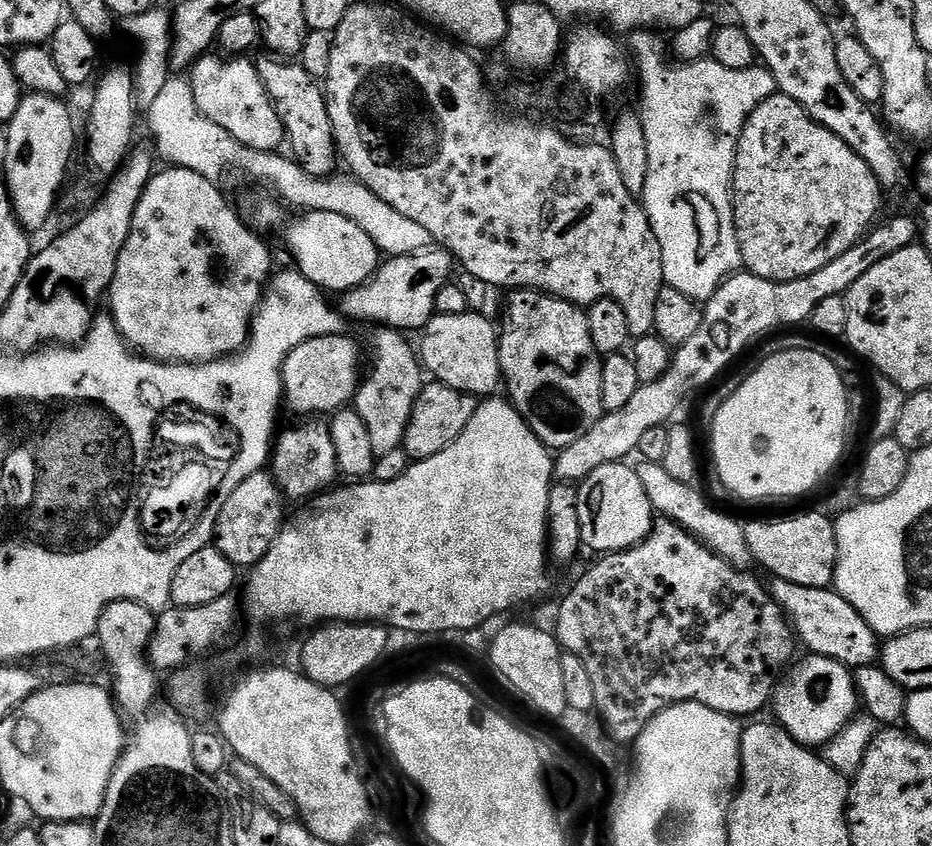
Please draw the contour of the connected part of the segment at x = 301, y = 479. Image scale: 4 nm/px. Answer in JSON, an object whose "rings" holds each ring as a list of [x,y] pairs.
{"rings":[[[316,418],[296,423],[300,424],[286,429],[281,436],[279,433],[275,437],[270,457],[270,475],[277,489],[289,501],[307,502],[337,483],[338,469],[334,444],[328,433],[328,424]]]}

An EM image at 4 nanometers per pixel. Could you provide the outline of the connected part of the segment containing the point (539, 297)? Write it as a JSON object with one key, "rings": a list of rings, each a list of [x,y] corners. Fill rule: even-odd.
{"rings":[[[516,290],[509,296],[512,297],[509,298],[508,305],[504,308],[504,328],[502,324],[498,332],[500,338],[500,375],[503,387],[505,389],[508,387],[508,393],[506,393],[507,399],[510,401],[512,407],[515,408],[517,414],[528,423],[534,435],[549,450],[559,450],[566,446],[574,446],[574,442],[578,442],[578,438],[582,438],[582,434],[586,434],[586,430],[590,430],[590,426],[594,426],[594,422],[598,422],[600,417],[605,413],[602,406],[602,357],[596,351],[594,342],[590,338],[588,313],[581,305],[571,304],[557,296],[550,296],[547,292]]]}

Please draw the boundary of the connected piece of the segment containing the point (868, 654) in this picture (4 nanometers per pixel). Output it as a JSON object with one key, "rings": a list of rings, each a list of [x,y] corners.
{"rings":[[[773,579],[770,584],[770,591],[776,600],[776,605],[783,610],[784,615],[788,617],[788,622],[792,626],[793,633],[801,645],[808,647],[807,651],[814,656],[825,656],[839,664],[845,664],[849,670],[865,668],[879,661],[882,651],[881,637],[877,636],[874,629],[842,598],[842,594],[833,590],[831,587],[811,588],[810,586],[798,586],[794,582]]]}

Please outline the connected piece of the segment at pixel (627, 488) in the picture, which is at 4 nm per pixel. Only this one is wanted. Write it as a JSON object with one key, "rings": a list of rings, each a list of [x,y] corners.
{"rings":[[[631,463],[598,466],[594,474],[579,481],[576,493],[578,522],[582,526],[580,543],[585,549],[589,548],[595,554],[621,552],[638,546],[652,531],[654,513],[650,498],[646,498],[646,489]]]}

